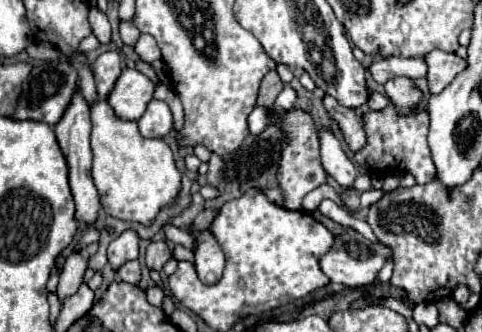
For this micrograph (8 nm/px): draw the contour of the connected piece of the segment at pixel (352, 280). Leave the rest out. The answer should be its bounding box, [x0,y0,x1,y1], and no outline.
[311,210,387,288]

